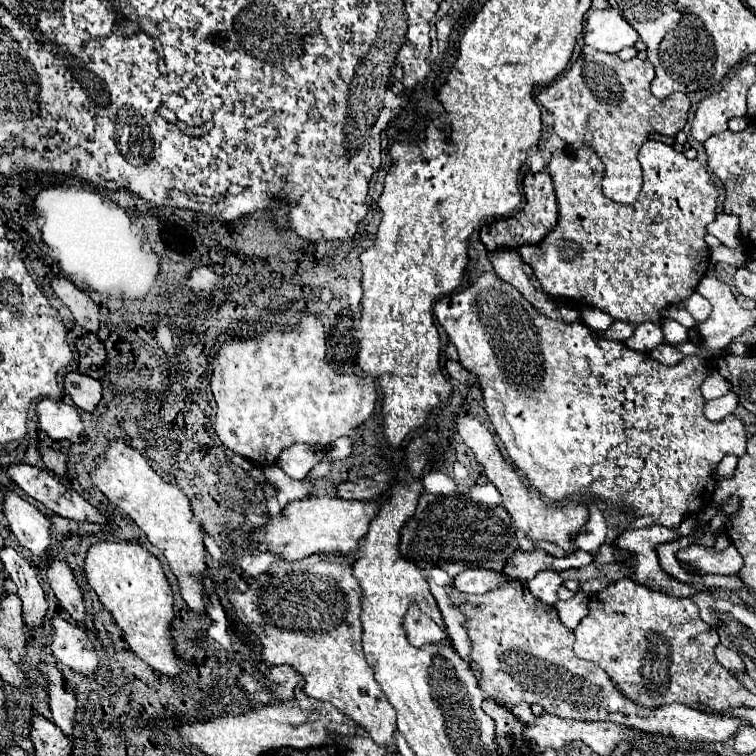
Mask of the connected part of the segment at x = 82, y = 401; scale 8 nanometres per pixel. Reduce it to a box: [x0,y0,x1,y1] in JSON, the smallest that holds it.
[64,372,102,412]

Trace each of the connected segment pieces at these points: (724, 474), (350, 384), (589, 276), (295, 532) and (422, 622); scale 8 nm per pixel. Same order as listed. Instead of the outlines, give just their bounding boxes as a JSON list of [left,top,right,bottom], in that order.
[[718,456,738,480],[214,316,376,464],[518,140,716,326],[250,496,382,560],[404,603,446,646]]

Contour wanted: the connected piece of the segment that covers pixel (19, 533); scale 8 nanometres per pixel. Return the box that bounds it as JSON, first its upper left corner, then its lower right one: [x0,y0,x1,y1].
[4,490,52,556]

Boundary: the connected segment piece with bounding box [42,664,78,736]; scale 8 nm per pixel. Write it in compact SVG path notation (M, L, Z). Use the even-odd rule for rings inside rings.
M42 664L42 672L48 676L48 694L50 694L50 710L52 722L68 736L74 736L74 722L76 722L76 692L66 676L52 666Z

